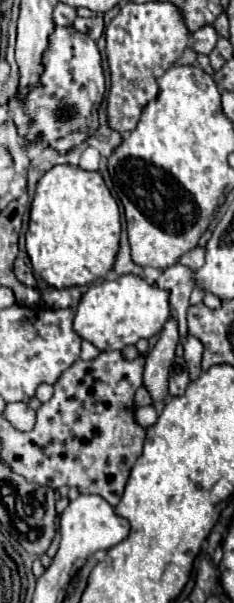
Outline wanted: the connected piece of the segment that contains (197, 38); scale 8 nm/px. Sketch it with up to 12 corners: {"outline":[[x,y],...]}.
{"outline":[[214,25],[192,33],[194,51],[210,53],[218,43]]}

